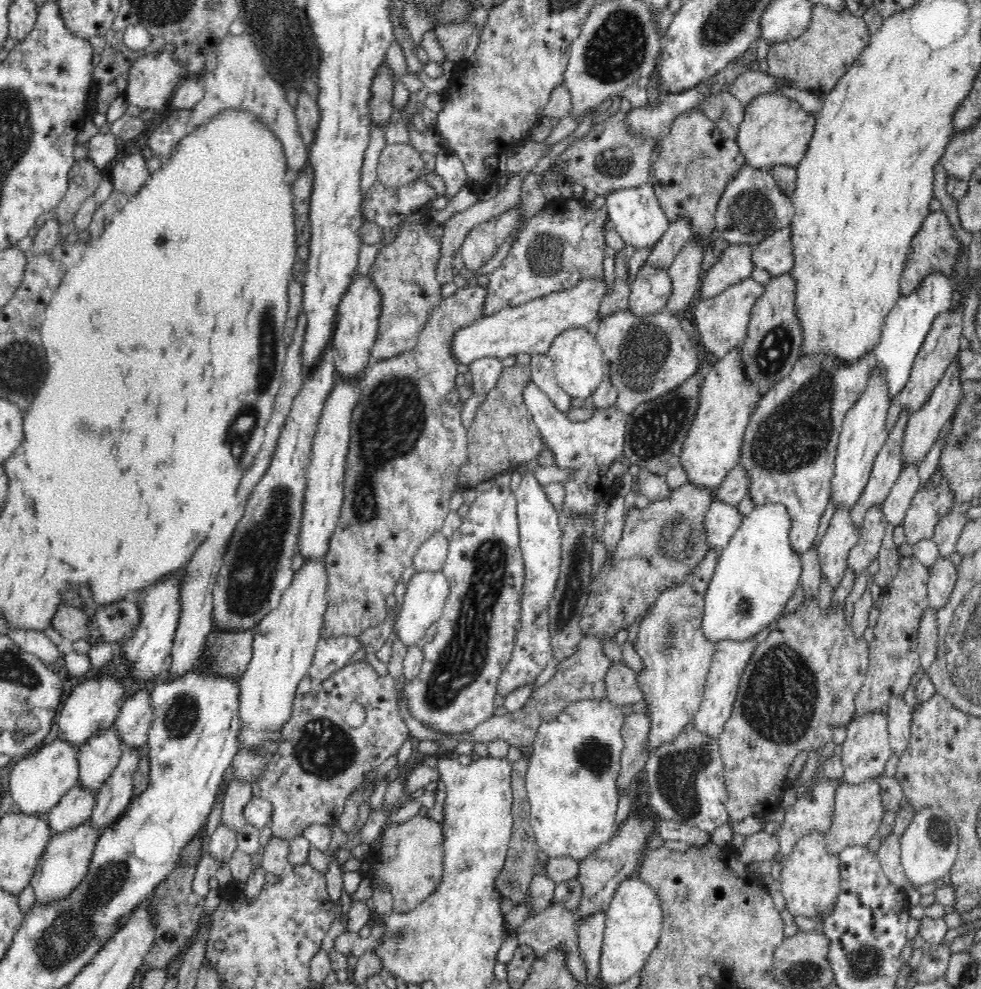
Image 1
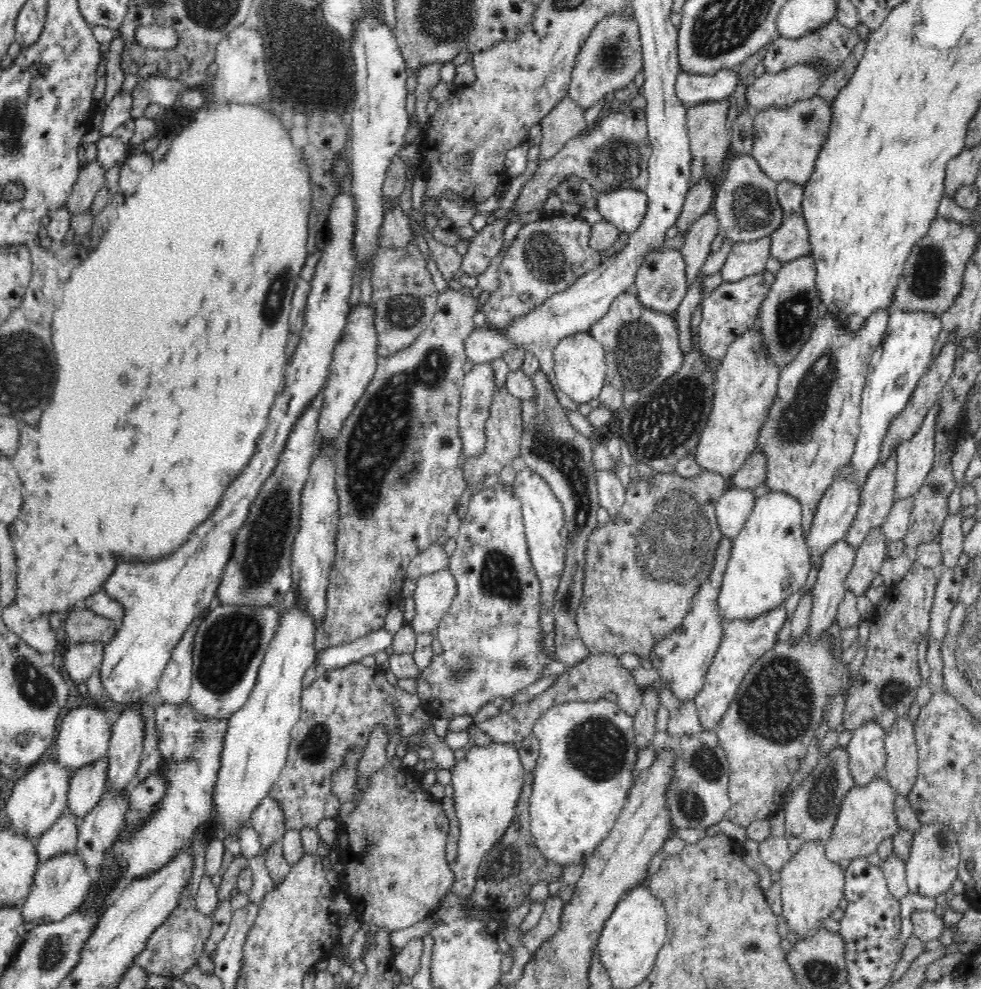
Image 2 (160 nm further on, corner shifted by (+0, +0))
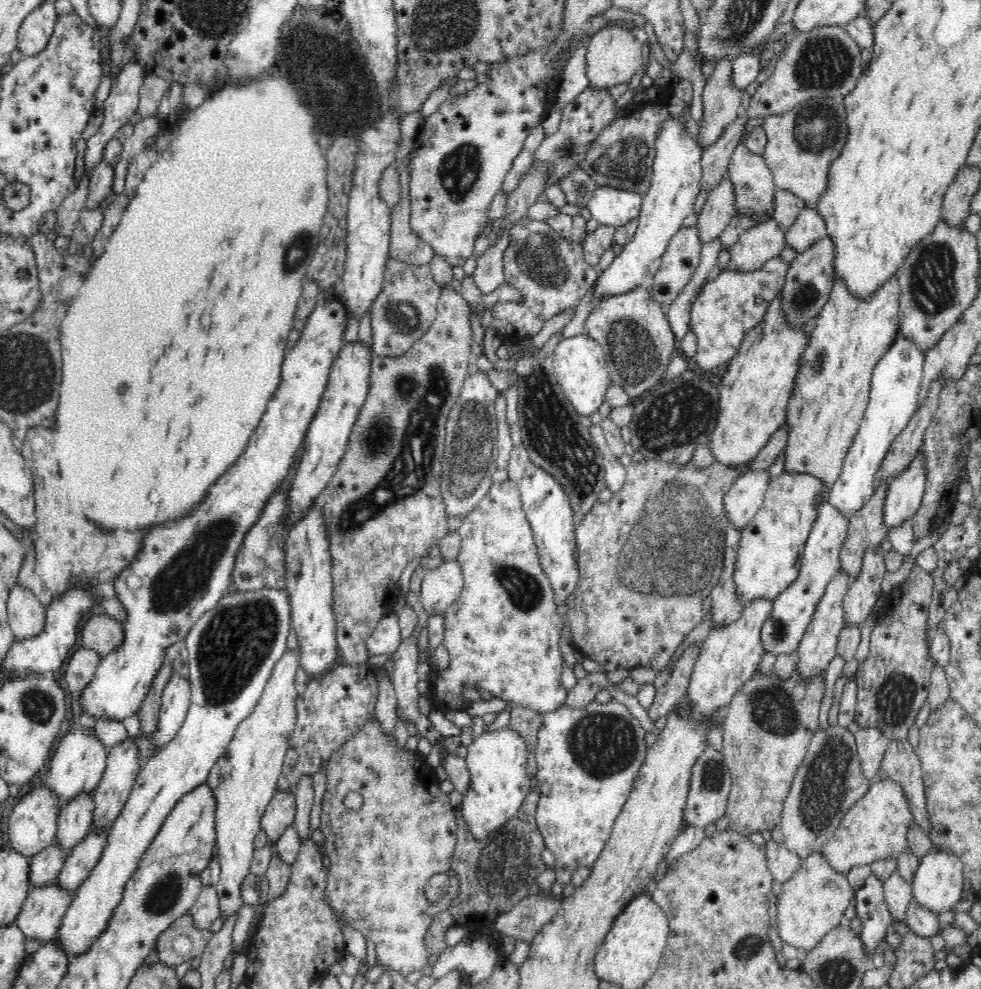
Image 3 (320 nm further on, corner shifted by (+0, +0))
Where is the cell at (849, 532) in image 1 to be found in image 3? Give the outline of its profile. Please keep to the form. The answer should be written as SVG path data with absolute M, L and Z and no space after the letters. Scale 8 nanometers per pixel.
M839 570L832 578L832 581L828 582L826 590L824 590L824 596L816 604L816 612L814 612L814 616L812 616L812 620L808 624L806 632L803 634L797 648L799 663L796 667L801 678L824 676L828 663L832 662L832 659L836 656L838 636L840 630L845 626L845 620L843 619L843 598L851 581L852 579L846 575L846 571Z

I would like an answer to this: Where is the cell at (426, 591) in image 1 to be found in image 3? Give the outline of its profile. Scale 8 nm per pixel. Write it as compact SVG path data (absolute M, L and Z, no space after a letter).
M444 561L424 576L418 595L428 616L444 614L460 596L463 584L462 570L456 561Z

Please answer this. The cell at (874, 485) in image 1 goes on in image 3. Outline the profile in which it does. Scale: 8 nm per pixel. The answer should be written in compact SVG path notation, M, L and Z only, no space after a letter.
M888 484L880 485L875 488L872 496L868 498L868 502L853 513L848 518L847 535L844 544L841 548L839 562L841 563L840 570L846 571L846 575L852 580L856 579L862 573L864 564L864 552L868 548L880 548L882 540L887 538L887 528L884 522L883 506L887 493Z

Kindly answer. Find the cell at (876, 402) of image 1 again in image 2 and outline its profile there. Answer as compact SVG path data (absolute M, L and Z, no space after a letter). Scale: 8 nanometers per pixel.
M851 462L836 470L836 479L820 499L810 530L805 536L805 543L809 550L811 564L814 566L820 567L820 564L822 564L822 554L828 548L834 546L836 542L845 538L850 525L854 518L856 518L861 490L862 488L857 486L857 480L853 476Z

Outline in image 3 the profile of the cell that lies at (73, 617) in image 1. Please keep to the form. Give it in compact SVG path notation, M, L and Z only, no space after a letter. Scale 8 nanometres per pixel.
M98 611L83 624L80 640L82 647L95 650L104 657L124 642L124 629L120 621Z

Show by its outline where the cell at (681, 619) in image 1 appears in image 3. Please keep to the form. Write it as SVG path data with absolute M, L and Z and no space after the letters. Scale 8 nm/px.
M729 527L725 532L724 559L721 564L721 576L712 588L708 600L711 605L712 629L736 622L742 614L743 603L738 599L734 583L735 564L740 542L741 530Z

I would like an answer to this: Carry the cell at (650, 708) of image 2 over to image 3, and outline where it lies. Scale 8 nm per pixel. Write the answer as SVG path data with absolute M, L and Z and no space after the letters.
M693 643L684 650L676 660L673 671L667 682L656 692L651 707L647 710L654 722L662 716L674 711L682 696L687 696L688 682L694 672L694 665L699 657L701 647Z

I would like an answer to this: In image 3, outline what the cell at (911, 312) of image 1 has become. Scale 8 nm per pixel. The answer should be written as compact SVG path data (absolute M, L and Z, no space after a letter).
M898 334L888 353L876 364L868 394L870 398L861 426L844 457L840 476L831 486L825 499L844 516L849 518L868 502L875 490L875 474L886 453L916 412L924 362L925 354L922 350L902 337L902 334Z

